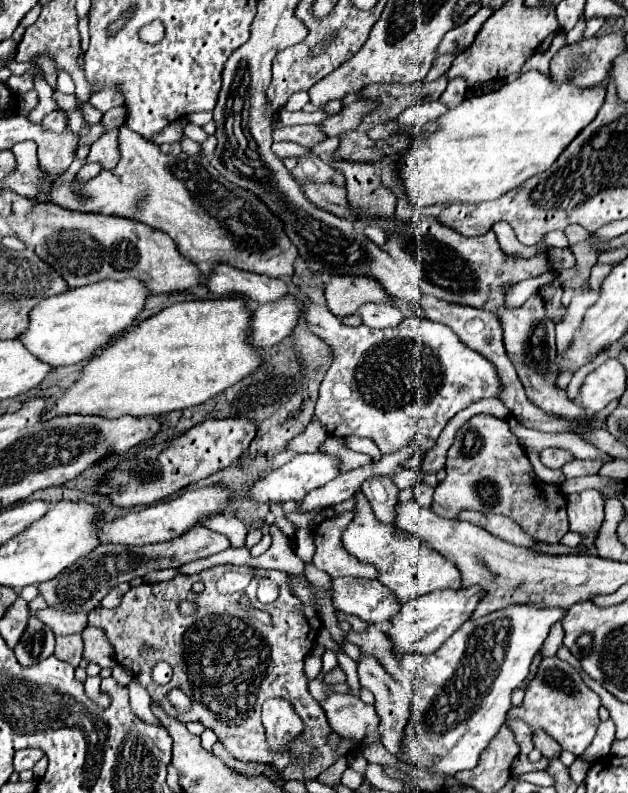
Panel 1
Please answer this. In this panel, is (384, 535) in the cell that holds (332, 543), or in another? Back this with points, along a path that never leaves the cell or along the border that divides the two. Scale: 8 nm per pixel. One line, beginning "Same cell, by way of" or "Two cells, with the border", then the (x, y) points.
Two cells, with the border (352, 510), (354, 519), (346, 526), (346, 530), (342, 534), (343, 547), (352, 556), (355, 556), (355, 559), (376, 568), (377, 579)

